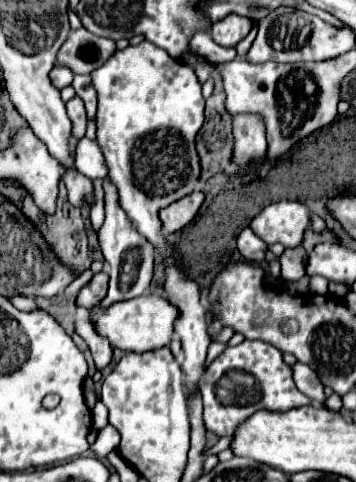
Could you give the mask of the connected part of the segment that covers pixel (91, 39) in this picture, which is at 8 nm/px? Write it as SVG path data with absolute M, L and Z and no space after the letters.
M85 28L71 30L69 38L57 52L57 64L65 64L73 74L89 74L91 70L105 64L115 52L115 42L109 38L93 36Z

